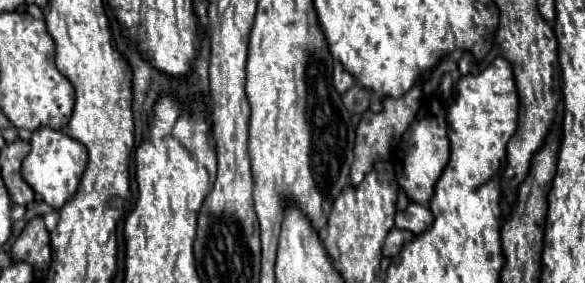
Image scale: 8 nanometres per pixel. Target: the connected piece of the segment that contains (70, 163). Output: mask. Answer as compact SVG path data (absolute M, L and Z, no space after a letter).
M50 127L36 129L32 133L30 145L32 145L32 149L26 155L26 159L22 161L22 177L36 193L42 195L42 199L48 205L52 205L54 209L60 209L68 199L74 197L74 193L78 189L78 183L80 183L82 173L88 163L86 147L82 147L82 143L78 143L76 139L70 139L68 133L50 129Z

